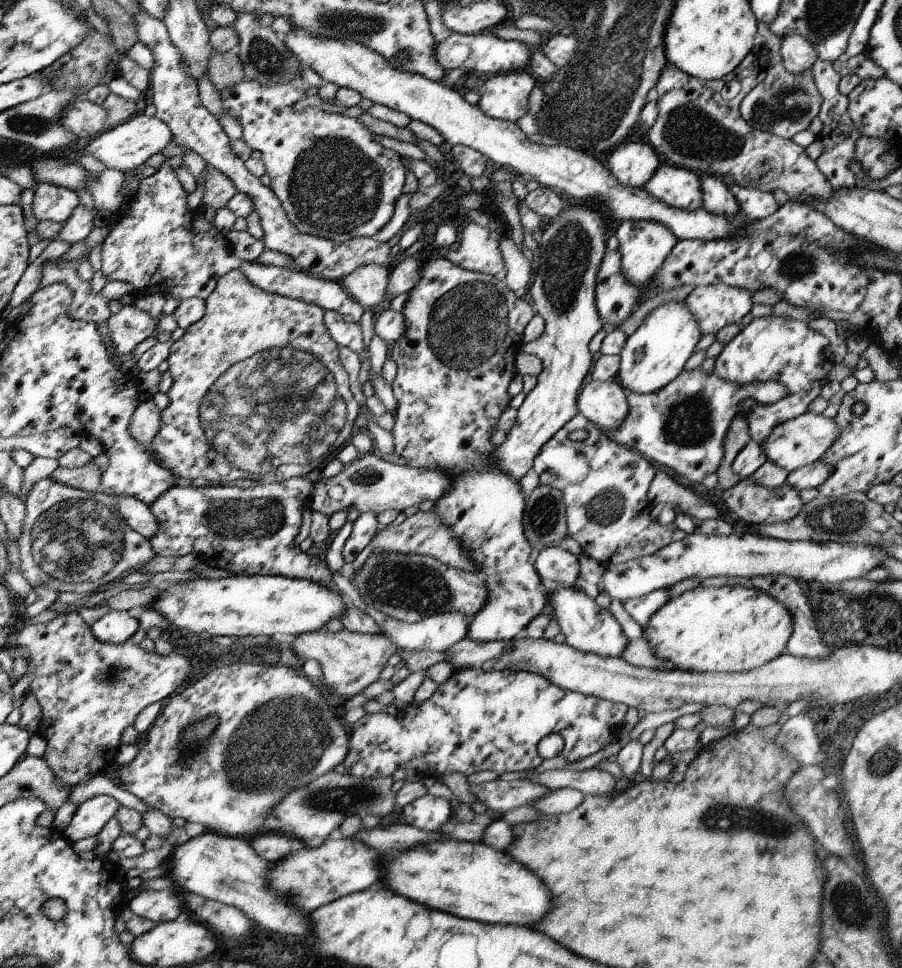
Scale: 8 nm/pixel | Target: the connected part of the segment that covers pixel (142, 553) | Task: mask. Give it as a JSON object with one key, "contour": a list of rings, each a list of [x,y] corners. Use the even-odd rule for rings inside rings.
{"contour":[[[49,476],[37,480],[23,502],[25,520],[17,540],[21,558],[19,574],[31,588],[47,584],[57,594],[75,592],[75,596],[85,596],[95,586],[111,582],[119,574],[127,574],[135,564],[141,566],[155,556],[149,540],[131,530],[119,516],[113,496],[77,490]]]}

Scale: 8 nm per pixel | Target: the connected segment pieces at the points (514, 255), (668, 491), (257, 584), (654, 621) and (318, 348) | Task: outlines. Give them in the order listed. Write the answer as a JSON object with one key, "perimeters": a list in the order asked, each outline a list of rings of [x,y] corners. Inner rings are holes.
{"perimeters":[[[[507,228],[507,236],[503,236],[499,242],[499,250],[501,250],[501,260],[505,260],[505,268],[507,268],[507,276],[503,278],[503,282],[515,294],[527,292],[525,286],[529,284],[529,278],[531,278],[531,270],[529,270],[531,256],[525,250],[519,250],[511,242],[509,228]]],[[[663,472],[655,474],[655,478],[649,486],[647,498],[653,506],[655,504],[671,504],[673,508],[679,506],[679,510],[683,510],[683,514],[695,522],[721,518],[721,512],[713,504],[705,502],[701,494],[677,484],[671,476],[667,476]]],[[[227,576],[227,578],[219,578],[219,580],[207,580],[207,578],[195,578],[177,586],[171,586],[167,590],[163,590],[149,606],[151,610],[159,612],[165,620],[169,620],[169,624],[177,626],[179,630],[187,630],[193,634],[209,634],[213,636],[233,636],[233,638],[271,638],[271,634],[279,632],[279,634],[287,634],[287,636],[297,636],[297,634],[305,634],[305,632],[315,632],[315,630],[323,630],[325,622],[329,618],[337,618],[341,620],[341,616],[345,614],[347,608],[347,600],[355,606],[355,600],[349,598],[349,594],[337,588],[323,588],[317,584],[311,584],[307,580],[289,580],[289,578],[281,578],[281,576]]],[[[695,586],[683,592],[677,598],[667,600],[645,624],[643,638],[647,640],[649,648],[655,654],[655,660],[671,662],[675,670],[693,672],[693,674],[737,674],[737,672],[751,672],[755,668],[765,666],[767,662],[779,658],[789,642],[793,632],[791,614],[785,606],[773,600],[769,594],[743,588],[743,586],[723,586],[723,588],[703,588]]],[[[233,270],[233,272],[225,274],[223,278],[219,278],[215,290],[205,298],[203,318],[197,320],[193,326],[189,326],[177,342],[171,342],[167,362],[169,362],[169,372],[171,372],[173,384],[167,392],[169,404],[167,404],[165,410],[161,410],[159,430],[153,436],[151,444],[147,444],[153,458],[159,460],[159,464],[163,468],[167,468],[173,474],[173,478],[179,478],[179,480],[187,478],[191,482],[193,478],[201,476],[209,482],[217,480],[219,484],[225,484],[225,482],[231,482],[231,480],[237,480],[237,478],[253,480],[253,484],[259,482],[259,480],[263,480],[263,484],[271,484],[271,480],[283,482],[283,480],[289,480],[289,478],[301,478],[303,474],[307,474],[311,470],[317,470],[317,468],[321,470],[323,466],[327,466],[337,456],[337,452],[345,446],[345,442],[349,442],[351,432],[353,432],[353,422],[359,414],[359,404],[353,398],[353,392],[349,388],[349,374],[345,372],[345,368],[339,360],[337,342],[329,336],[329,332],[325,328],[323,314],[325,312],[315,304],[307,304],[303,300],[293,300],[293,298],[279,296],[279,294],[269,294],[269,292],[249,284],[241,270]]]]}

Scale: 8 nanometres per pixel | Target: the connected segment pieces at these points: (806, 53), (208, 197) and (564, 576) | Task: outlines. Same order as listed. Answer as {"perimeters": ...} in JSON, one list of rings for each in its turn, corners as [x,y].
{"perimeters":[[[[799,36],[783,38],[779,54],[781,54],[781,64],[785,72],[791,76],[799,76],[805,70],[811,70],[813,64],[817,62],[815,48],[811,48],[811,44]]],[[[207,168],[205,172],[205,186],[201,190],[201,204],[211,206],[215,210],[225,208],[231,196],[237,194],[235,184],[215,168]]],[[[559,546],[543,548],[537,556],[537,560],[533,562],[533,566],[547,588],[551,588],[551,586],[573,588],[575,586],[575,578],[579,572],[577,556],[569,554],[567,550],[559,548]]]]}

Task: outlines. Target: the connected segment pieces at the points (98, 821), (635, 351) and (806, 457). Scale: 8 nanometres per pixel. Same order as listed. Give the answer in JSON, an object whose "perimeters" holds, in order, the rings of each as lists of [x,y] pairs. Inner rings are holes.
{"perimeters":[[[[93,796],[85,800],[73,812],[73,818],[65,828],[63,836],[69,840],[69,844],[75,844],[85,838],[95,838],[101,832],[101,828],[113,818],[117,808],[119,802],[111,796]]],[[[669,302],[659,308],[655,308],[643,324],[627,338],[625,346],[619,352],[619,372],[617,372],[617,384],[623,390],[629,390],[633,394],[653,394],[671,380],[675,380],[683,372],[683,364],[693,354],[695,344],[701,340],[701,332],[697,322],[693,320],[693,314],[687,310],[685,302]]],[[[805,412],[793,420],[787,420],[787,422],[775,426],[773,432],[769,432],[765,442],[761,444],[761,448],[763,448],[763,454],[771,462],[775,462],[781,468],[791,472],[791,470],[797,470],[805,464],[819,460],[827,452],[827,448],[831,448],[831,444],[835,442],[837,436],[839,436],[839,428],[837,428],[835,420],[825,420],[823,416],[815,416],[815,414]]]]}

